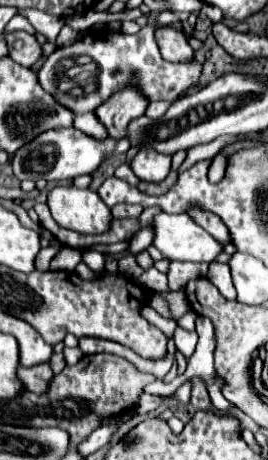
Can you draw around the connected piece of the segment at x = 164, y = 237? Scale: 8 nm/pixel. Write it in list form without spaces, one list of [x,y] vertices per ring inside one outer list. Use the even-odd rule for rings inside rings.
[[[157,214],[151,220],[153,228],[153,246],[161,250],[171,260],[189,260],[189,262],[213,262],[221,254],[221,244],[209,236],[201,226],[197,226],[189,216],[185,214]]]

